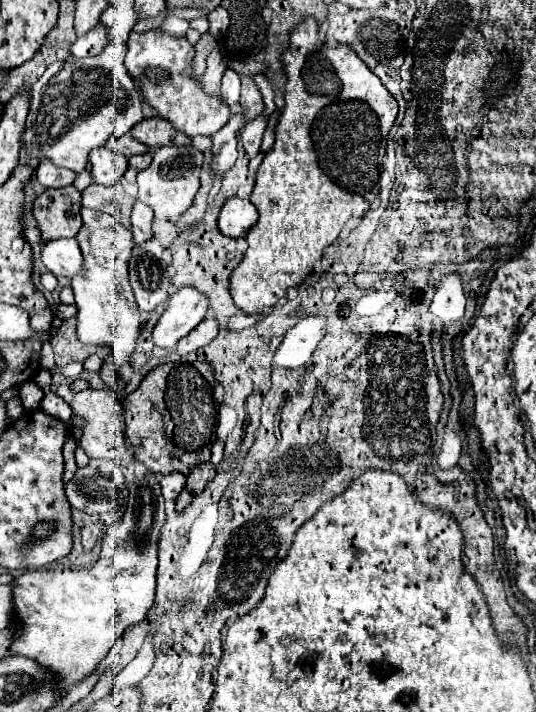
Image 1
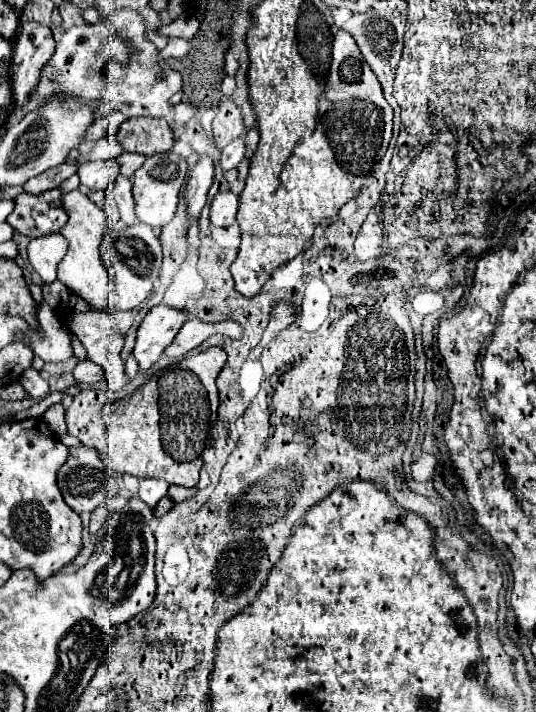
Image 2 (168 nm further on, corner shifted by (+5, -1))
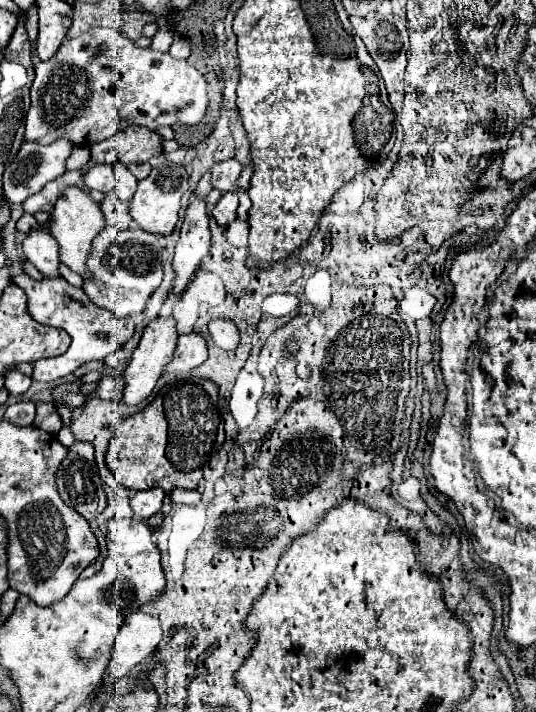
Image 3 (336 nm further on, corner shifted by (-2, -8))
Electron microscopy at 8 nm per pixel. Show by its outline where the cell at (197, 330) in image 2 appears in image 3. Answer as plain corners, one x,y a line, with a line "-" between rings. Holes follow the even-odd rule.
199,332
181,334
173,360
167,364
167,370
191,370
207,360
207,340

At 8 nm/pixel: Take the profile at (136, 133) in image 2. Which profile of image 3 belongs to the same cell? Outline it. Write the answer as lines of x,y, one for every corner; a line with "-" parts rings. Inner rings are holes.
145,126
125,128
115,136
111,136
109,140
91,146
91,160
101,164
149,162
153,156
161,154
163,154
163,138

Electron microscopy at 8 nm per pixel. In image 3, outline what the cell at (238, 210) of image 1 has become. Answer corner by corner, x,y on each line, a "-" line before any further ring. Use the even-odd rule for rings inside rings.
227,192
217,206
213,208
213,218
217,220
219,226
229,226
237,218
237,208
239,208
239,198
237,192

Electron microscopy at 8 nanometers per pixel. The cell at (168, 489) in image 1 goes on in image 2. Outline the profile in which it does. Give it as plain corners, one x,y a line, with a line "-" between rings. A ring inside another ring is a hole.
140,479
140,487
138,487
138,497
154,507
162,497
166,497
166,489
168,489
168,483
166,481
160,481
160,479

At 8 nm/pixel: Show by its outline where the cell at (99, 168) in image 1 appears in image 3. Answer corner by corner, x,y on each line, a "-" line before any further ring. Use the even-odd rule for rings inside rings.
95,164
87,176
85,176
85,186
89,190
99,190
103,194
113,192
115,188
115,174
113,165

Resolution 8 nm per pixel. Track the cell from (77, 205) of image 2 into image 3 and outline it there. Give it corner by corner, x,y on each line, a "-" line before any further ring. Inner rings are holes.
65,188
63,194
59,196
53,212
51,212
53,224
51,224
51,236
59,242
59,254
61,254
61,262
65,266
69,266
73,272
77,272
79,276
83,276
85,280
89,280
93,274
87,268
87,260
91,256
91,248
93,248
93,238
103,230
105,226
105,218
103,212
99,208
99,204
95,204
89,196
89,192
79,190
79,188

